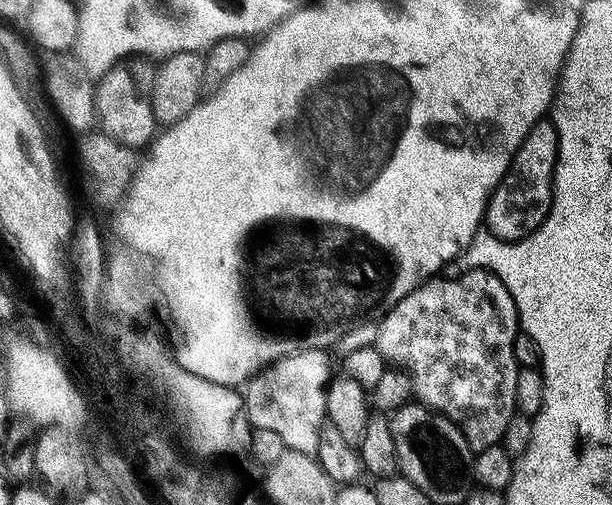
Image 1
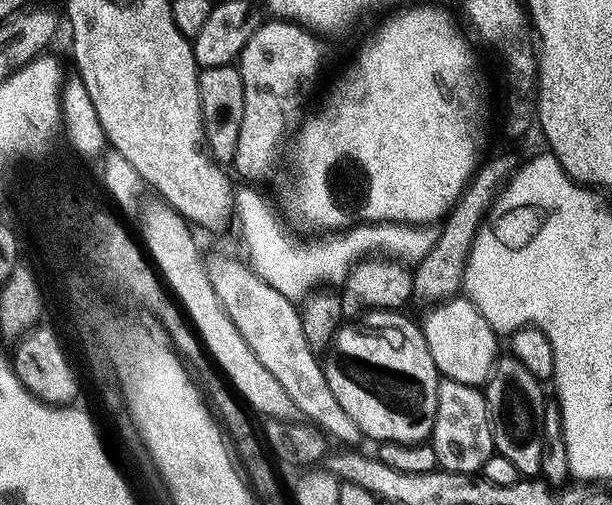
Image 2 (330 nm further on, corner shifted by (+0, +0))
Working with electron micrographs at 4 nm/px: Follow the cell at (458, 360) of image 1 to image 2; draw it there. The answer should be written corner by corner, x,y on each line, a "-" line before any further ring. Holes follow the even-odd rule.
441,379
430,443
437,465
445,472
483,473
486,462
494,455
496,443
492,437
492,424
488,421
488,398
477,385

